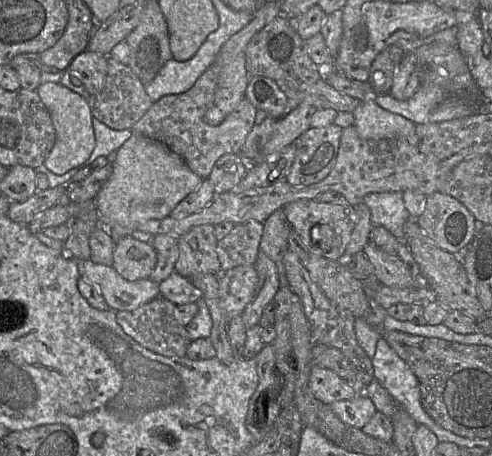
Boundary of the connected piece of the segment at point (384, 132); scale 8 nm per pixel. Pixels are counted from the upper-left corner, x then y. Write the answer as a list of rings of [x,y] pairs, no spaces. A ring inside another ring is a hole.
[[[374,97],[365,98],[353,112],[354,125],[363,140],[404,137],[411,144],[418,144],[416,124],[395,113],[381,108]]]

